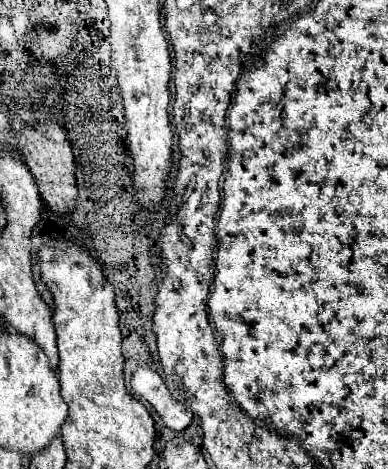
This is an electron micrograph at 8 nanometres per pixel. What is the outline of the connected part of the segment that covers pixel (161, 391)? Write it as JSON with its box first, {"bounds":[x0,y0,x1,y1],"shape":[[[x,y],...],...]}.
{"bounds":[131,367,193,433],"shape":[[[139,367],[133,373],[131,389],[135,395],[141,395],[147,403],[151,403],[151,407],[163,419],[165,427],[169,427],[171,431],[181,433],[189,427],[193,413],[171,397],[169,389],[165,387],[165,383],[157,375],[157,371],[153,371],[149,367]]]}

